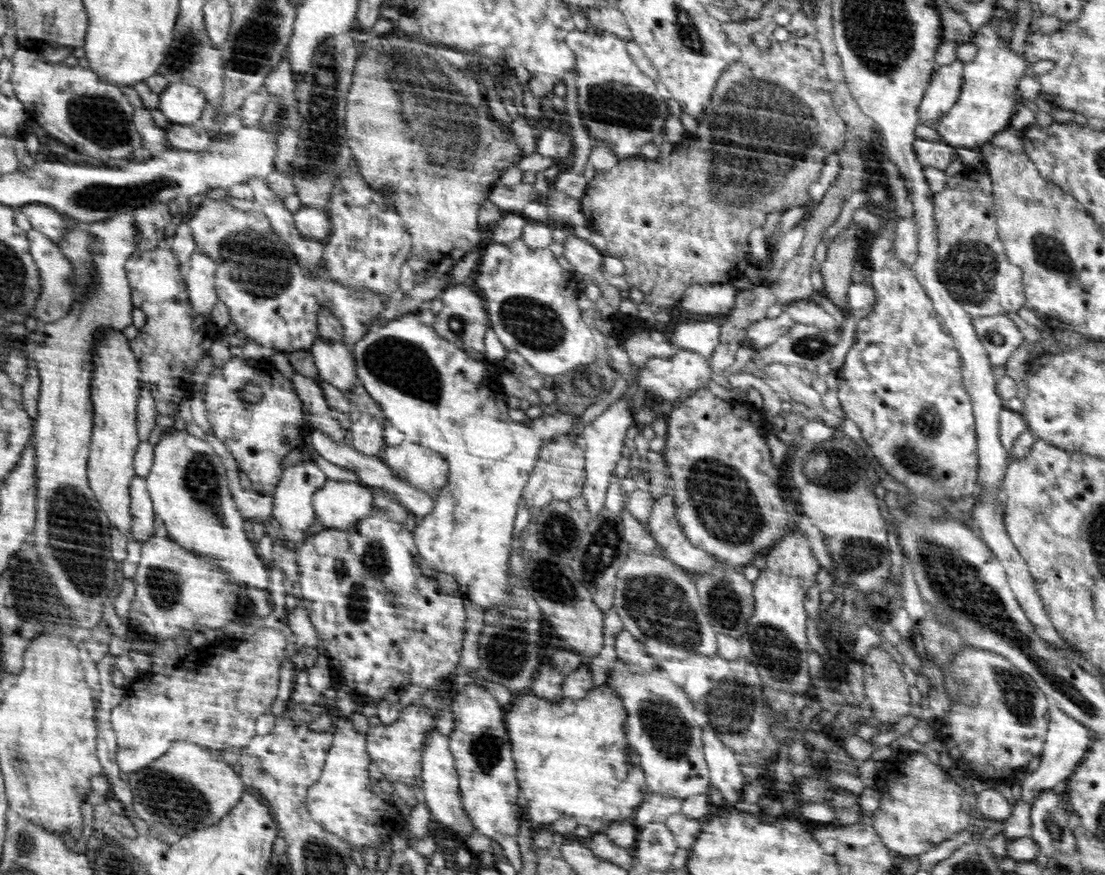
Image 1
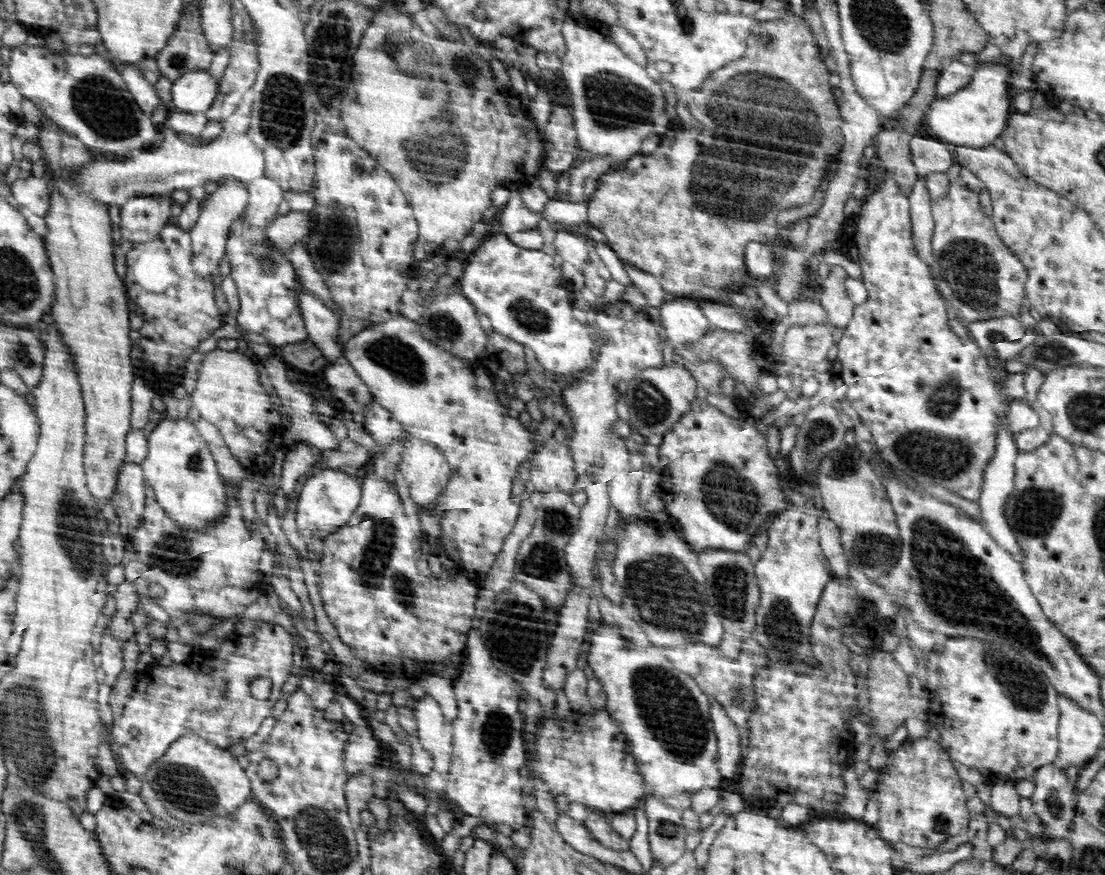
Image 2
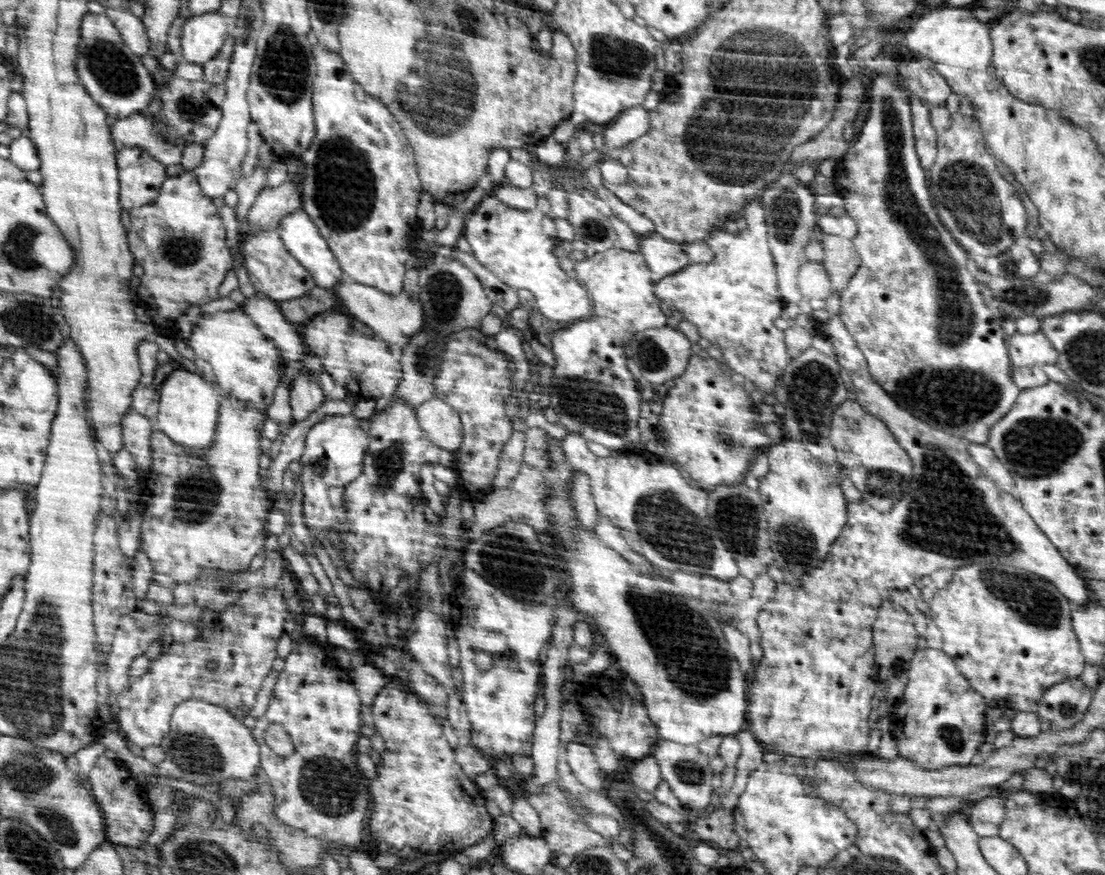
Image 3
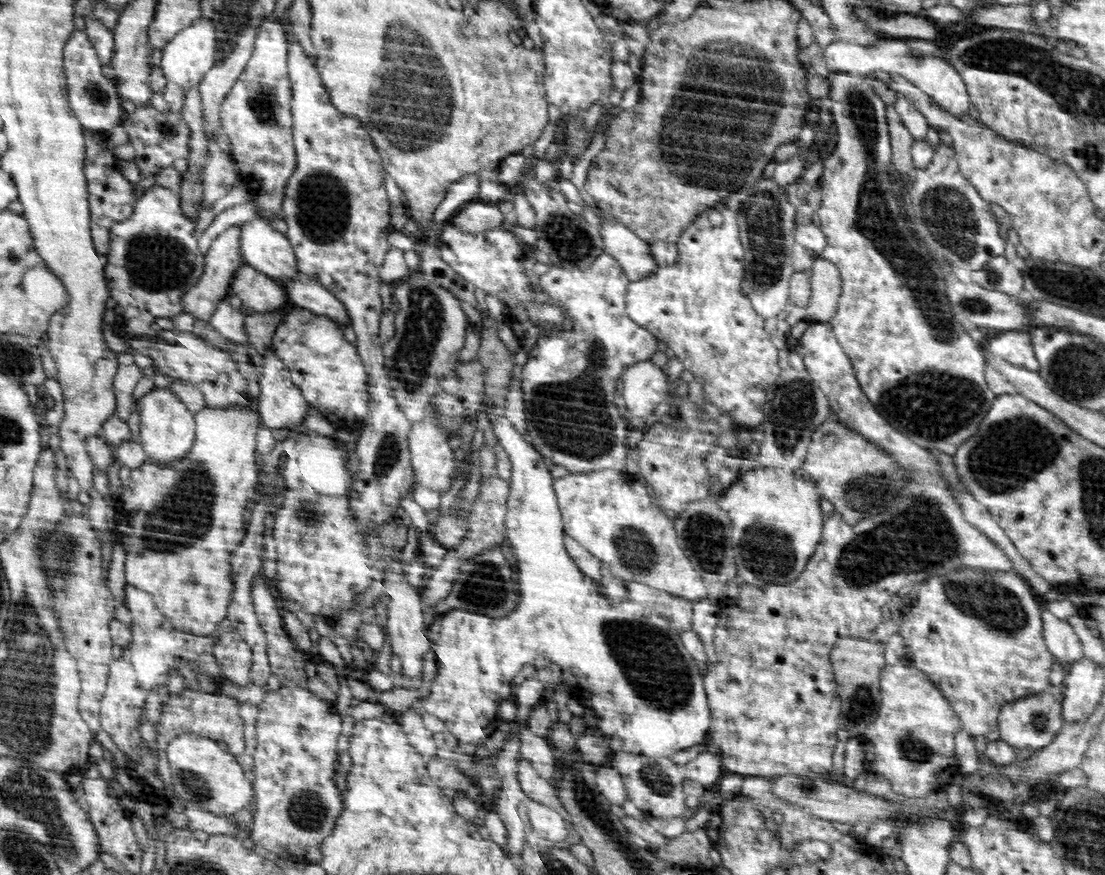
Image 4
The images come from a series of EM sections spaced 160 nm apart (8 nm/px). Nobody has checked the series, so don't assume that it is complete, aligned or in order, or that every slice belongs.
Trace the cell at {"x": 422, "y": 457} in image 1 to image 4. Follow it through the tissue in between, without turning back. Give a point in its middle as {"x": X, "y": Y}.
{"x": 432, "y": 453}

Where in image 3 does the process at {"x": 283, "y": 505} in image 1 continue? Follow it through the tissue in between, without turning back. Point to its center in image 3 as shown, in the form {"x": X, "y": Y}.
{"x": 307, "y": 396}

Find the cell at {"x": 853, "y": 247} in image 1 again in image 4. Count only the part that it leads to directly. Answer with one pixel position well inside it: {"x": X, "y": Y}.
{"x": 826, "y": 282}

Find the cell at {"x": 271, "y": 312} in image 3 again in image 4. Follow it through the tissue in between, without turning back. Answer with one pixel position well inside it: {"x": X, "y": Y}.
{"x": 228, "y": 320}

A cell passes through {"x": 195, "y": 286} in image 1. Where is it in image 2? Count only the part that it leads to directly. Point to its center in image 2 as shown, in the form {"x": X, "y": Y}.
{"x": 209, "y": 235}

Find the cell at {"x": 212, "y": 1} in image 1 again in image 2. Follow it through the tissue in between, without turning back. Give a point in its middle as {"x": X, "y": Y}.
{"x": 216, "y": 11}

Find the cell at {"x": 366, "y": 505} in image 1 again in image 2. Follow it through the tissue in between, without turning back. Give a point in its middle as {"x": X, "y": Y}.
{"x": 328, "y": 500}

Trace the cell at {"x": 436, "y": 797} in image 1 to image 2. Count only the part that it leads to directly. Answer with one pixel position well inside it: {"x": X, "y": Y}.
{"x": 437, "y": 734}

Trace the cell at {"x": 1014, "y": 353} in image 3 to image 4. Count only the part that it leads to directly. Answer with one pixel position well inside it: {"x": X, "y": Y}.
{"x": 1016, "y": 349}

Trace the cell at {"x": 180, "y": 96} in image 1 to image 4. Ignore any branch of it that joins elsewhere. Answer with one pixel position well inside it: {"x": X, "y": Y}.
{"x": 190, "y": 55}

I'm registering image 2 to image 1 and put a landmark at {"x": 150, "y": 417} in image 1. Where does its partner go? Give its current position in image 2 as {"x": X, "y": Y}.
{"x": 149, "y": 405}

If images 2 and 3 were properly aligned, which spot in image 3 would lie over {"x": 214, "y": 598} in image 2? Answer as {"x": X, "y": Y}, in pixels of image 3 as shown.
{"x": 219, "y": 550}

